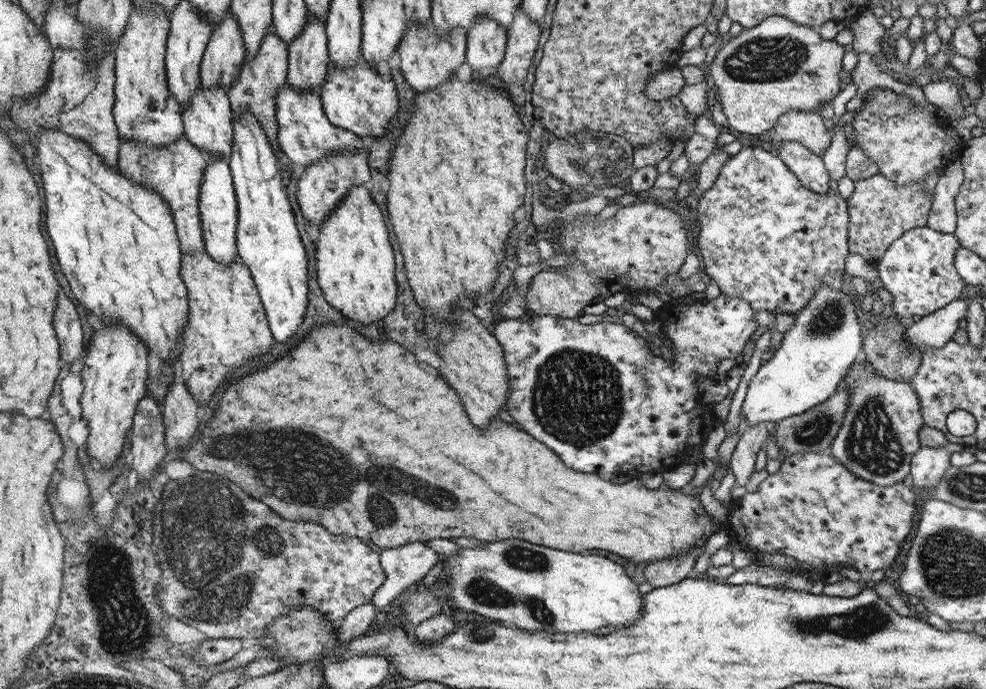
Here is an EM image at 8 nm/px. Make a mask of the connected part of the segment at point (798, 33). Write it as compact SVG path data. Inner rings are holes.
M769 16L755 28L743 28L735 38L721 46L713 58L709 74L713 78L721 112L727 124L737 134L761 136L775 128L775 122L789 112L813 112L821 104L829 102L839 92L839 70L841 70L843 48L833 40L821 40L817 30L795 24L783 16Z

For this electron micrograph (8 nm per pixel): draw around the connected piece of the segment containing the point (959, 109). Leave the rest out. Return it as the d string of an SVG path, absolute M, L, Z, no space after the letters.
M931 80L929 84L923 86L923 94L929 104L933 104L935 108L949 114L949 118L965 116L963 106L961 106L963 92L961 92L961 88L951 84L951 80Z

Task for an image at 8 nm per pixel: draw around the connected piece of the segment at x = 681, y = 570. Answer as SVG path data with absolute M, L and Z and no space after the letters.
M695 552L689 554L681 554L681 556L673 556L667 560L657 560L651 562L649 566L645 566L643 574L647 584L651 584L651 588L665 588L671 584L677 584L681 580L685 580L687 576L691 576L691 568L697 562Z

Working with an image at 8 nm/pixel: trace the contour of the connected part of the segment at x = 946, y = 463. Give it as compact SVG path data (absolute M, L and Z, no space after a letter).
M949 444L949 446L941 446L941 448L927 448L921 446L917 450L917 454L911 458L911 488L933 488L941 482L943 474L951 468L951 454L955 450L961 450L963 446L957 444Z

